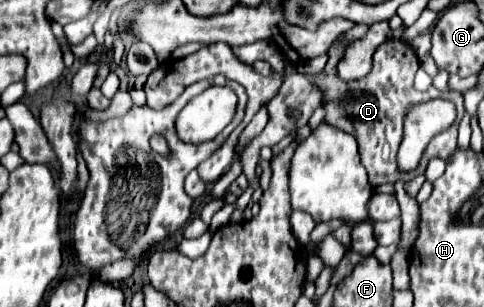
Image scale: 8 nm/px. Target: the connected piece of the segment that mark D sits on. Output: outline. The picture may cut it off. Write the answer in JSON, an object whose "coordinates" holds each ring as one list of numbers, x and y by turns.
{"coordinates":[[391,38,377,48,377,52,373,56,373,70,365,78,353,80,353,82,343,82,337,78,337,72,335,72,335,66,337,66,343,50,345,50,345,44,335,42,331,46,329,62,321,74,313,76,313,84,325,90,325,100,323,100,325,108,327,108,325,122,329,122,345,132,351,132,357,138,359,150,361,150,361,160,363,160,363,166,369,174,369,184,373,188,377,188,385,182,395,184,399,178,403,182,407,182,407,180,413,180,415,176,423,174,427,168,427,162,433,156,443,158,443,160,449,158,449,154,457,146,457,122,451,128,447,128,445,132,437,134,429,142,429,146,425,148,425,156,415,170,409,170,409,172,399,170,397,168,397,150,403,140,403,120,409,114,411,104,423,104,433,98,451,100,457,106,457,110,461,112,463,110,463,94,457,94,453,90,439,92,435,88,429,88,425,92,415,90,413,88,413,56,417,56,417,54,409,44,405,44,397,38]]}

